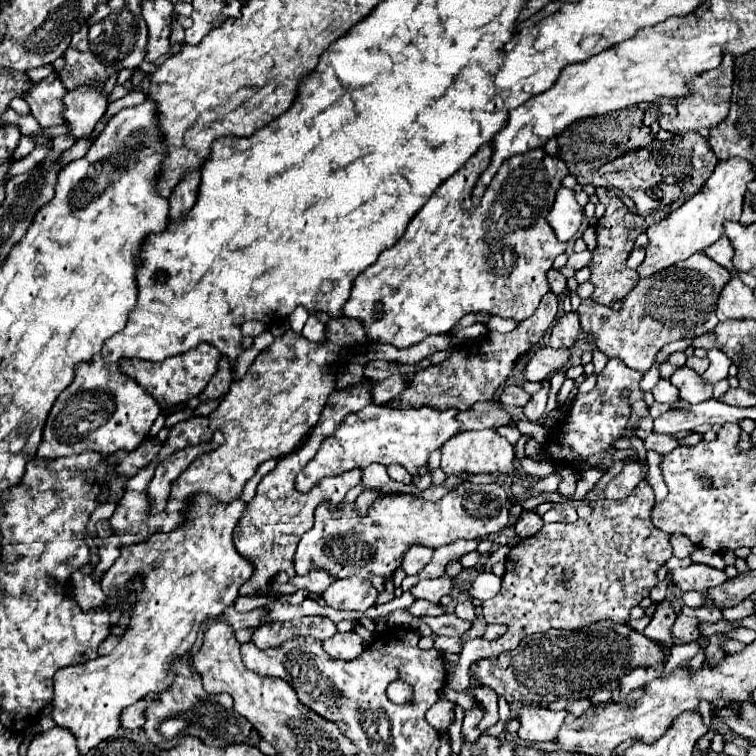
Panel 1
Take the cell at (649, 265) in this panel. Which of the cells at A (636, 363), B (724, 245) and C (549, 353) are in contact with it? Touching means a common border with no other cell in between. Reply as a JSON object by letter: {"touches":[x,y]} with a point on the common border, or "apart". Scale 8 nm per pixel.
{"A":{"touches":[672,265]},"B":{"touches":[713,242]},"C":"apart"}

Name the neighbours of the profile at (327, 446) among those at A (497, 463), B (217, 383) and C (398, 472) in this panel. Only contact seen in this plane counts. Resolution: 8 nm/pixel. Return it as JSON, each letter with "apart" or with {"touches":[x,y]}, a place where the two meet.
{"A":{"touches":[450,439]},"B":"apart","C":{"touches":[401,466]}}

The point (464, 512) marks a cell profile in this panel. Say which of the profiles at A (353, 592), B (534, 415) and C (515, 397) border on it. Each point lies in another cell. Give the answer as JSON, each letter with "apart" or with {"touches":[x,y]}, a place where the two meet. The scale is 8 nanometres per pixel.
{"A":{"touches":[353,576]},"B":"apart","C":"apart"}

